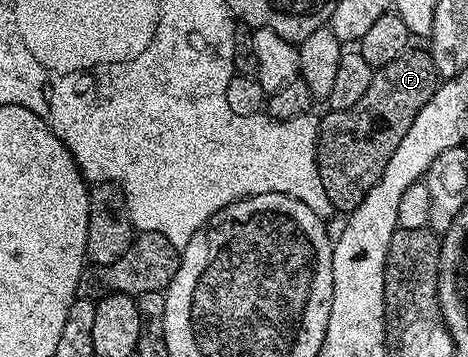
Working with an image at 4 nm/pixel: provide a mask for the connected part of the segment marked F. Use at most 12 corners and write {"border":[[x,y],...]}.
{"border":[[413,48],[325,112],[316,166],[337,214],[382,179],[438,84]]}

